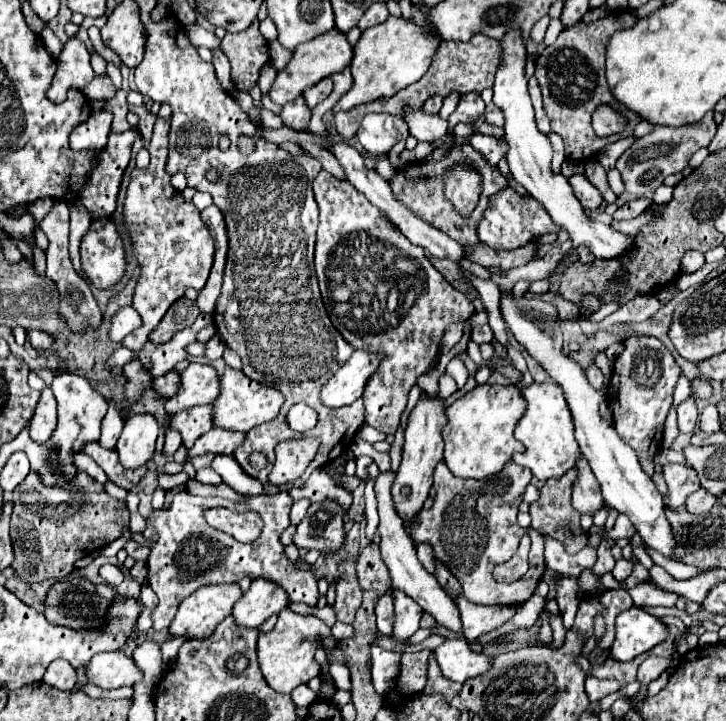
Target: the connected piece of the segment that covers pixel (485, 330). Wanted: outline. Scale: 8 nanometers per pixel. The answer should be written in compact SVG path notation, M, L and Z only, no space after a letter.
M486 324L486 326L478 326L478 328L474 328L474 330L472 330L472 340L478 342L478 344L482 344L482 342L492 342L494 336L492 336L490 326Z

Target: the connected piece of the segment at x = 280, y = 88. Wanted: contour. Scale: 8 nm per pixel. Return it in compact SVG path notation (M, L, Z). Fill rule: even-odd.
M332 28L330 32L322 34L322 36L316 36L314 40L310 42L304 42L300 44L290 62L286 64L284 70L278 70L276 74L276 80L272 84L272 90L270 90L270 98L272 102L284 106L286 102L302 96L302 92L314 84L318 84L322 78L328 78L332 76L334 72L340 72L344 70L352 60L352 46L346 42L346 36L342 32L338 32L336 28Z

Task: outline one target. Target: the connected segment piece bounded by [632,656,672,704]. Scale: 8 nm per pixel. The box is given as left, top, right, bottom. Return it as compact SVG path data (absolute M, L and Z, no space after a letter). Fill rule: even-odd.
M650 656L646 658L640 668L638 668L638 682L640 682L640 690L632 697L633 703L637 704L646 698L646 688L652 680L656 680L666 668L672 666L672 658L658 658L658 656Z

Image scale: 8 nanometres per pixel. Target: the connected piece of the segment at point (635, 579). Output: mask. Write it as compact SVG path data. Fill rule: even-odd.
M632 558L632 560L634 562L634 569L630 576L628 576L628 580L624 580L624 584L628 584L628 586L636 586L636 584L648 580L648 568L644 568L644 566L638 562L638 558Z

